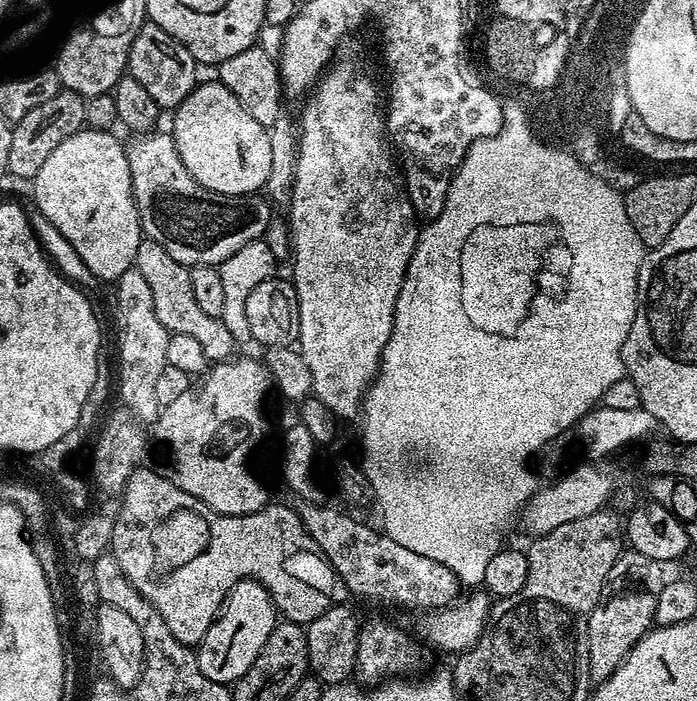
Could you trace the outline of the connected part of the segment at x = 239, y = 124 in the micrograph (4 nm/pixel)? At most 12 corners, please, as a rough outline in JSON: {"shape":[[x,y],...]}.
{"shape":[[219,79],[197,83],[170,135],[218,196],[272,176],[272,140]]}

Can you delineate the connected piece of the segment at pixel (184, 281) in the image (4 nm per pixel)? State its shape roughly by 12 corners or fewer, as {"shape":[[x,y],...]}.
{"shape":[[141,239],[134,265],[169,334],[187,334],[223,362],[238,345],[202,314],[189,265]]}

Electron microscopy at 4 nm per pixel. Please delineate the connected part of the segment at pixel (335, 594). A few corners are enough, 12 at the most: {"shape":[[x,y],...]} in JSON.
{"shape":[[149,466],[116,512],[110,554],[155,582],[153,531],[204,516],[214,580],[256,580],[306,626],[346,589],[295,507],[227,516]]}

